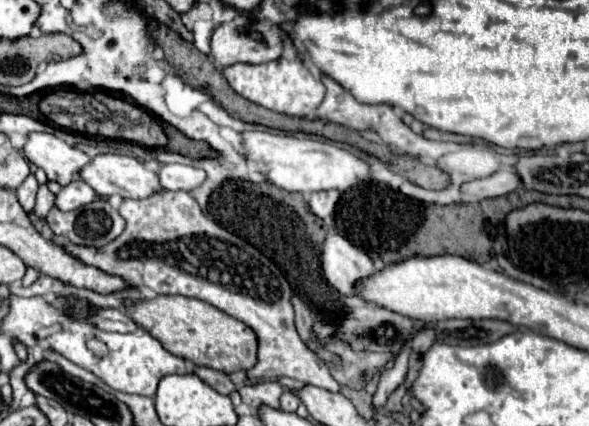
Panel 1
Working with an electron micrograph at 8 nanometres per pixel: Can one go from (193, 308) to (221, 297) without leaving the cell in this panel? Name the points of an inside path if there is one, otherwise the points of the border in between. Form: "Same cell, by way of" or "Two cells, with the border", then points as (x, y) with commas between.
Two cells, with the border (158, 295), (180, 295), (208, 302), (208, 304), (223, 310), (226, 314), (245, 322), (254, 330), (258, 338)

